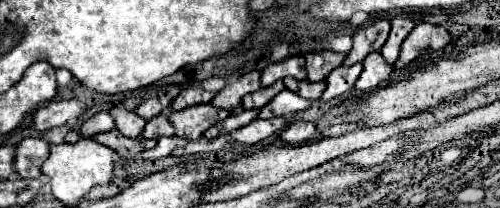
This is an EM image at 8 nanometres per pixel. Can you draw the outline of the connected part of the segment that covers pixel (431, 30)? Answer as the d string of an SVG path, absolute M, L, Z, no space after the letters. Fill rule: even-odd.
M419 23L419 25L409 33L409 37L403 41L401 55L399 55L399 59L395 61L395 67L405 67L405 65L409 65L409 63L415 61L423 51L443 49L443 47L449 43L449 39L451 39L451 35L449 35L447 29L437 27L437 25L431 25L431 23Z

